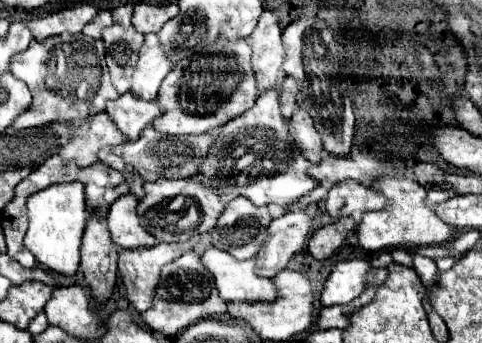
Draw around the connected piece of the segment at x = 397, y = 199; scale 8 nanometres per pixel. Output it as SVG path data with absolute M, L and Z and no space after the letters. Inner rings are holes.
M383 176L373 182L373 190L389 198L389 208L379 212L365 212L359 224L359 244L369 252L401 246L431 246L453 240L453 228L435 216L435 210L425 202L427 190L411 178Z

